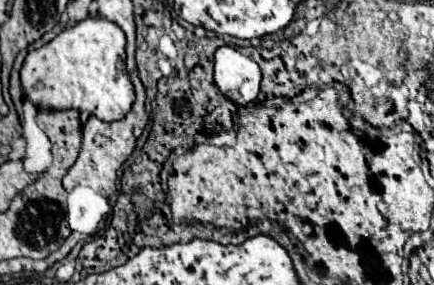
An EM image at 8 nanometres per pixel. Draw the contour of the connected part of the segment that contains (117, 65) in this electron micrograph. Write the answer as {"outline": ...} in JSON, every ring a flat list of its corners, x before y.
{"outline":[[90,17,80,23,76,23,70,29,64,29,58,33,50,43,46,43,40,49,34,49,24,59,24,65,20,69,20,81,26,99,44,111,86,111,106,123,124,119,126,113,132,107,134,101,134,85,128,79,126,67,124,67,124,33,118,25,104,21,100,17]]}

